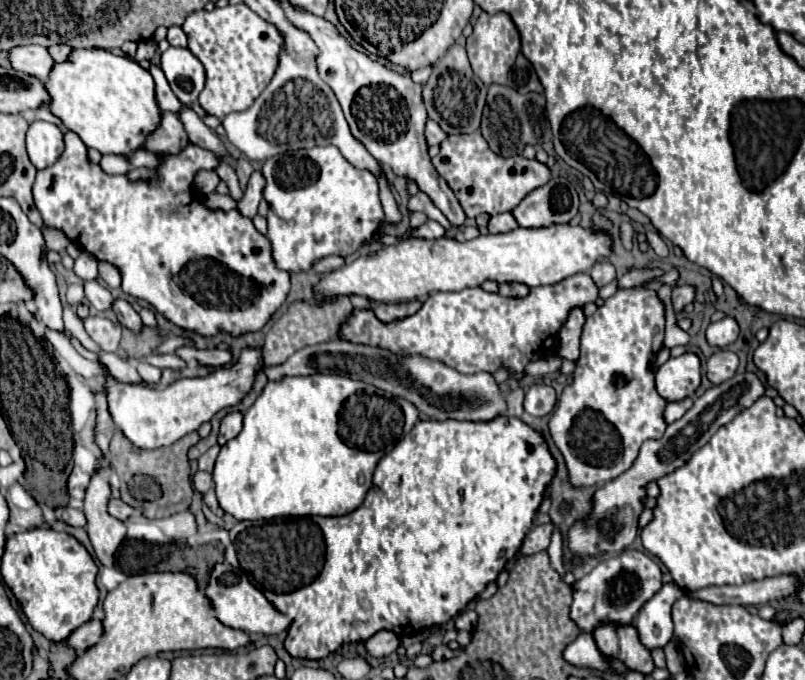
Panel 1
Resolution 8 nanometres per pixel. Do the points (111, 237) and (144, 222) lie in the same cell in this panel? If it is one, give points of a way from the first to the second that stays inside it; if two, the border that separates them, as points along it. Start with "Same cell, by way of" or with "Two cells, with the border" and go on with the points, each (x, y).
Same cell, by way of (127, 228)

